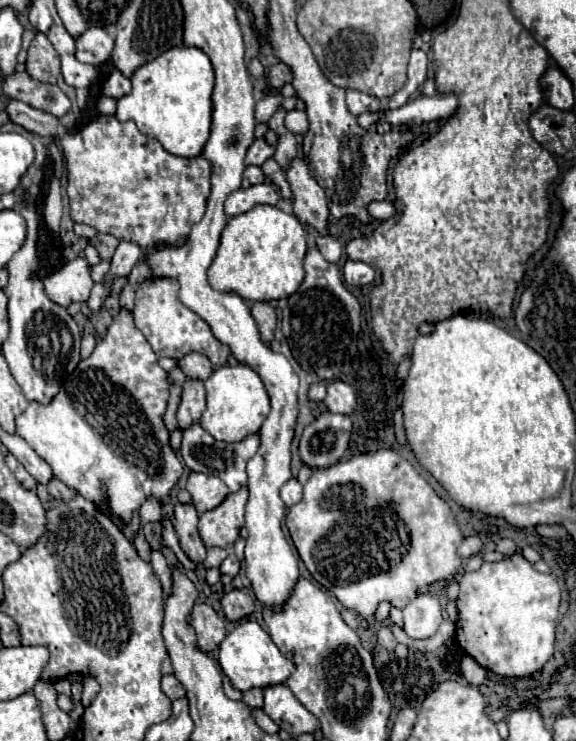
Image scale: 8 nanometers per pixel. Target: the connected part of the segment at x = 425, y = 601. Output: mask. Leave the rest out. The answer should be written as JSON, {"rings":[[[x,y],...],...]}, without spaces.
{"rings":[[[432,593],[418,595],[412,603],[404,607],[404,631],[412,639],[432,637],[442,623],[442,607]]]}

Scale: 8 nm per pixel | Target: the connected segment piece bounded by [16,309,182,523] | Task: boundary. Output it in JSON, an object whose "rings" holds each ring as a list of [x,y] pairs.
{"rings":[[[122,309],[108,327],[106,337],[94,347],[92,355],[78,363],[72,377],[68,377],[68,383],[60,389],[60,395],[56,395],[48,407],[30,403],[16,419],[16,433],[52,467],[54,477],[64,485],[96,505],[110,507],[112,515],[130,523],[132,513],[150,497],[164,505],[182,475],[182,465],[170,449],[170,435],[162,421],[170,399],[170,385],[168,371],[158,365],[158,357],[136,329],[132,313]]]}

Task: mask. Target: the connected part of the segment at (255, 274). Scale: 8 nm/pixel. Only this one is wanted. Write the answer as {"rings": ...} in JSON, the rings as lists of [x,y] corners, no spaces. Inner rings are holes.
{"rings":[[[256,205],[244,215],[236,215],[222,231],[218,253],[208,269],[208,281],[220,291],[236,291],[242,299],[272,301],[290,297],[304,279],[304,255],[308,251],[308,237],[296,215],[288,215],[272,205]]]}

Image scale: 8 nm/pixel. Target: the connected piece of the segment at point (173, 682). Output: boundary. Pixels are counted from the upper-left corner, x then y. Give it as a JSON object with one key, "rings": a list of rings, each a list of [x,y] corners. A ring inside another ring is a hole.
{"rings":[[[164,675],[164,677],[162,677],[162,691],[164,691],[172,701],[186,695],[184,685],[182,685],[174,675]]]}

